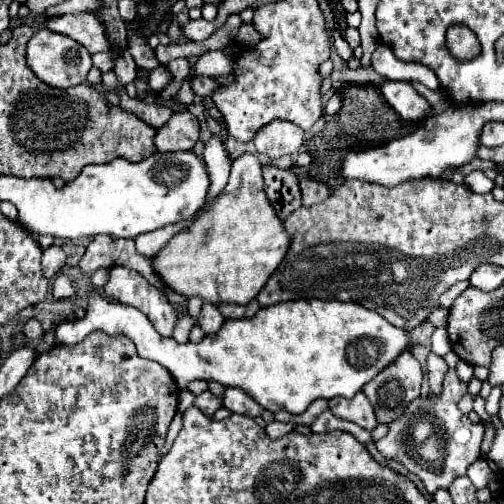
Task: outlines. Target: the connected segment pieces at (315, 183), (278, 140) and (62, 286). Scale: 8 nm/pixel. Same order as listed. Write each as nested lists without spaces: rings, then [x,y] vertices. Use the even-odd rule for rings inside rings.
[[[301,178],[299,186],[301,186],[301,194],[303,194],[303,206],[317,204],[329,196],[329,188],[315,178]]]
[[[273,120],[265,126],[265,130],[257,132],[253,142],[257,152],[267,154],[269,158],[281,158],[285,154],[299,152],[305,142],[305,132],[293,122]]]
[[[59,275],[54,283],[53,295],[56,299],[71,298],[76,296],[76,289],[71,285],[70,280],[64,276]]]

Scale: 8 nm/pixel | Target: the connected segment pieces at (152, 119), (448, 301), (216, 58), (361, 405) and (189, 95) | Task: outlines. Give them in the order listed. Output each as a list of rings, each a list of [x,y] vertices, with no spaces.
[[[125,90],[119,96],[121,96],[121,108],[125,108],[127,112],[139,116],[143,122],[147,122],[153,128],[163,126],[171,118],[171,114],[173,114],[173,110],[167,104],[161,104],[161,102],[145,104],[145,102],[141,102],[137,98],[129,98]]]
[[[465,280],[465,282],[457,282],[457,284],[453,284],[445,294],[441,294],[441,298],[439,298],[439,304],[443,306],[443,308],[449,308],[451,304],[453,304],[453,300],[465,290],[469,286],[469,282]]]
[[[223,50],[205,52],[193,66],[193,76],[211,76],[211,78],[227,78],[231,74],[233,62],[223,54]]]
[[[357,392],[355,398],[331,398],[329,408],[335,416],[349,420],[349,422],[355,422],[369,432],[379,424],[375,418],[373,406],[363,392]]]
[[[187,78],[181,86],[181,90],[177,92],[177,102],[181,102],[183,106],[189,106],[193,102],[193,98],[195,98],[195,94],[191,90],[191,78]]]

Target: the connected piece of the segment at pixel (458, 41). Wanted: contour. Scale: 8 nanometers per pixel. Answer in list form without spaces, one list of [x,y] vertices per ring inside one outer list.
[[[455,24],[447,30],[447,46],[449,46],[449,52],[463,62],[479,54],[477,36],[473,34],[473,30],[469,30],[463,24]]]

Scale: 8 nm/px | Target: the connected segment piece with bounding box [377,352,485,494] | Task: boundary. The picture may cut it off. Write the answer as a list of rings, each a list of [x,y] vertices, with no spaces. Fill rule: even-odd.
[[[449,352],[445,356],[445,362],[449,364],[449,372],[445,374],[441,394],[427,394],[415,398],[407,406],[405,414],[397,418],[397,422],[389,422],[387,436],[377,442],[377,450],[385,458],[397,460],[411,474],[415,474],[429,494],[435,494],[435,490],[439,488],[447,490],[455,478],[467,474],[467,468],[479,460],[479,446],[485,436],[485,426],[473,424],[457,406],[461,396],[467,392],[467,384],[463,384],[455,372],[455,366],[459,362],[457,354]],[[421,422],[425,422],[425,432],[419,434],[417,426],[413,424]]]

